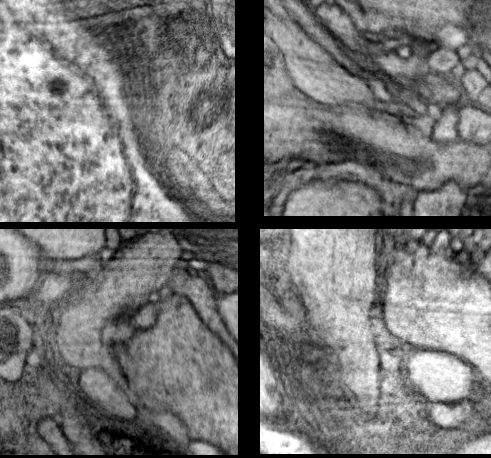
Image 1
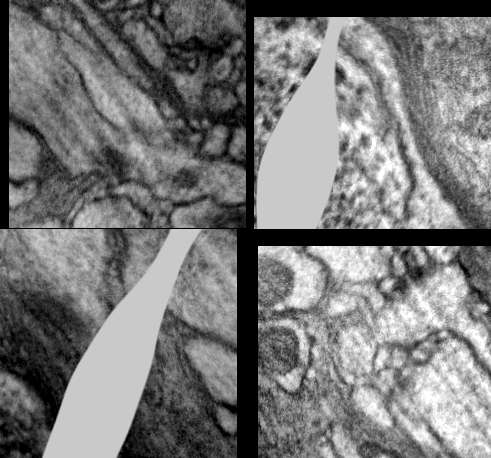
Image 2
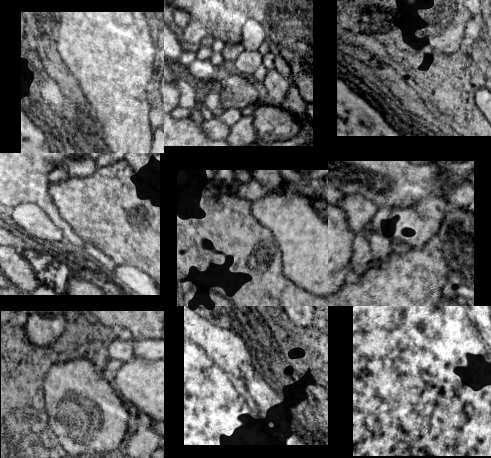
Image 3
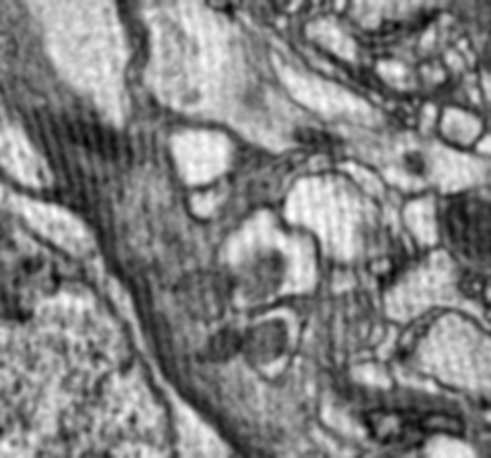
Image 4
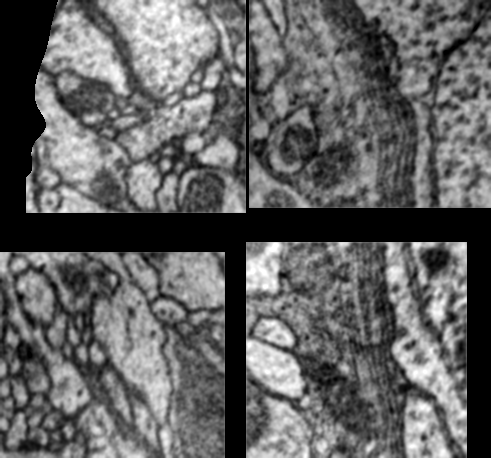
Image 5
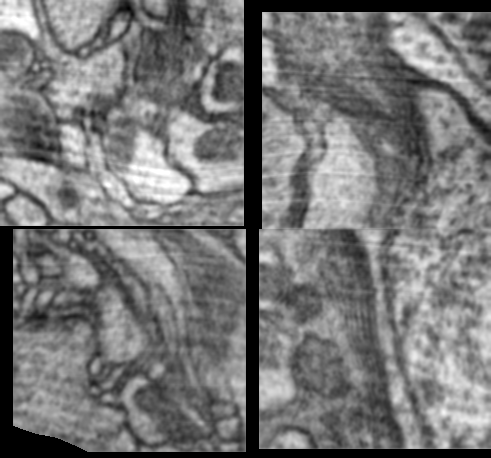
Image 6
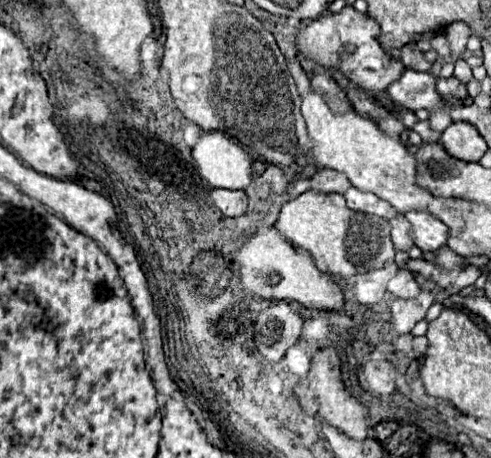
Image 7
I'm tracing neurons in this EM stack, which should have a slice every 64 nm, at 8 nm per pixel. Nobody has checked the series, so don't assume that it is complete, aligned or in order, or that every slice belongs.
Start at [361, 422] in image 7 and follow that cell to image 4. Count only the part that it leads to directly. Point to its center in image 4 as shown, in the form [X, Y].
[334, 411]

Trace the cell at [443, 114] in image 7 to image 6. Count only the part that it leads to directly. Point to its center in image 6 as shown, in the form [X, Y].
[63, 235]

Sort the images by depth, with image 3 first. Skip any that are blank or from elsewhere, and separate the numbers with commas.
3, 1, 2, 4, 6, 5, 7

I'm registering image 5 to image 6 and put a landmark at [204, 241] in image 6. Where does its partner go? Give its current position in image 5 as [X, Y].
[215, 363]

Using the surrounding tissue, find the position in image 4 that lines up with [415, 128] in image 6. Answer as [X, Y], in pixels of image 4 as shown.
[47, 139]

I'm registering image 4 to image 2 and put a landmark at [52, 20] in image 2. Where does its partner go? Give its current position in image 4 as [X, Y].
[245, 24]

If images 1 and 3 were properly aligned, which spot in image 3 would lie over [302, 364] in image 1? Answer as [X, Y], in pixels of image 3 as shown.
[83, 134]

